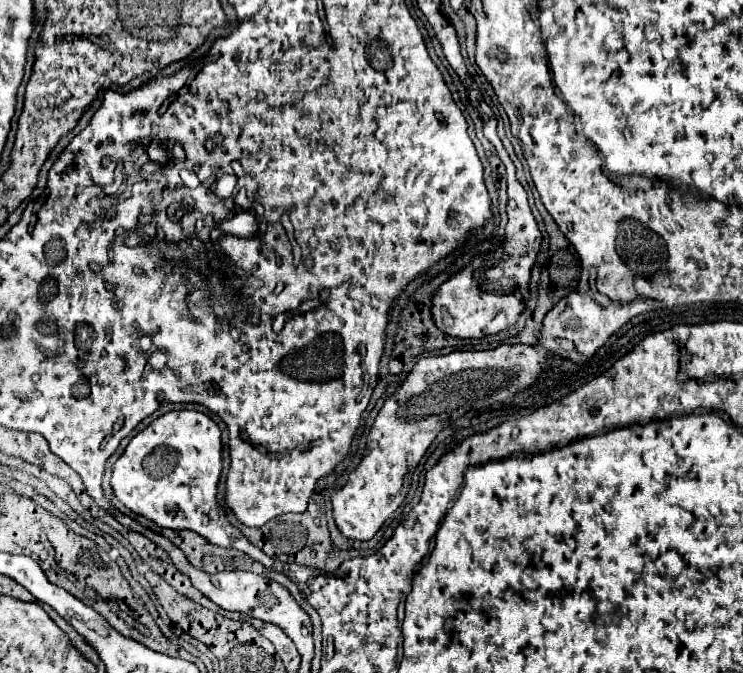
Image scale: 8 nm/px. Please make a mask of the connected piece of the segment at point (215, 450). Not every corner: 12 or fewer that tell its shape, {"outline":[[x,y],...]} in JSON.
{"outline":[[154,419],[112,467],[114,495],[214,545],[244,537],[218,503],[222,431]]}

